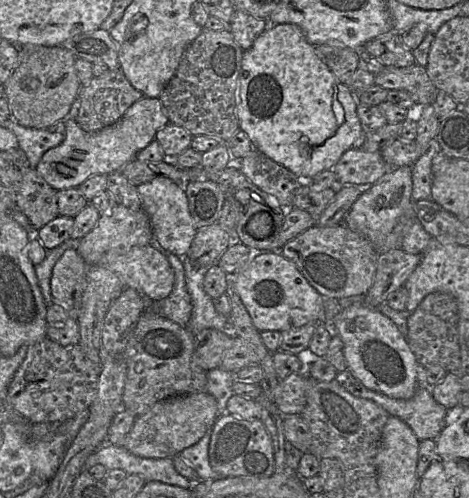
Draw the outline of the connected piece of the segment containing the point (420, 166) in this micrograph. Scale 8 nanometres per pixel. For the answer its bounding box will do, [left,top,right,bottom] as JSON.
[411,139,441,202]

